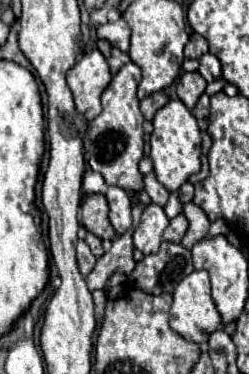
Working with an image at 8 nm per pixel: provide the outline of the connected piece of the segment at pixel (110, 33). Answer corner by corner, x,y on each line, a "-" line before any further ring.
117,19
115,23
105,23
97,29
97,35
101,39
107,39
111,45
115,45
121,51
129,51
131,43
131,29
123,19

